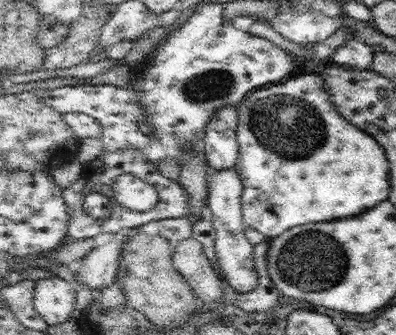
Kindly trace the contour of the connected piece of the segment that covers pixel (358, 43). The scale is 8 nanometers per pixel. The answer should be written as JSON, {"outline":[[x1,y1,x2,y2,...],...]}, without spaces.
{"outline":[[346,39,331,55,331,61,340,65,347,65,362,71,372,70,372,61,375,58,373,47,366,45,360,39]]}

